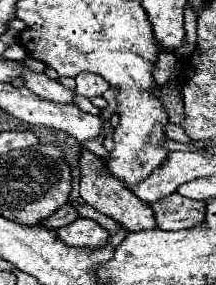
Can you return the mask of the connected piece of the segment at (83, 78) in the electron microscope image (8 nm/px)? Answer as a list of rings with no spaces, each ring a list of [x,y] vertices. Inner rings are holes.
[[[82,72],[82,74],[76,76],[76,94],[82,94],[86,98],[102,96],[108,88],[110,88],[110,84],[102,76],[98,76],[98,74]]]

